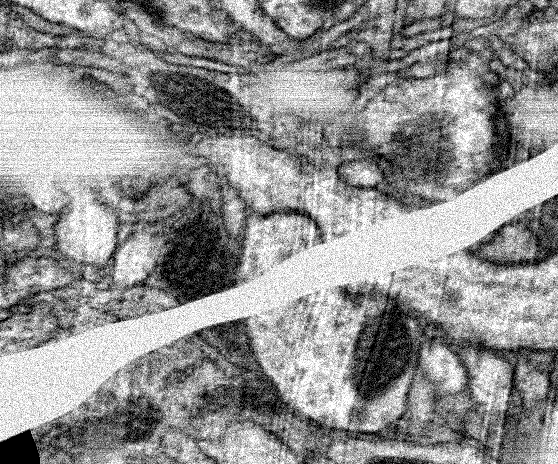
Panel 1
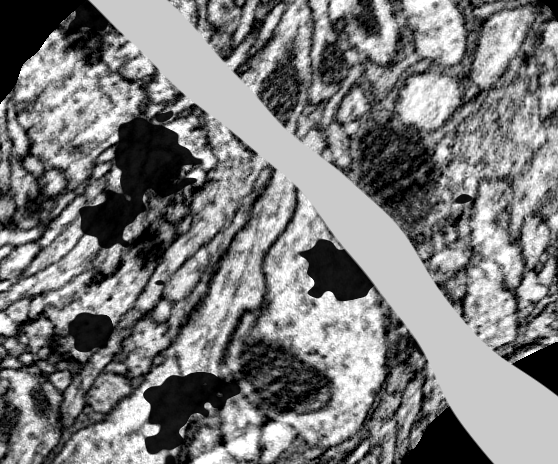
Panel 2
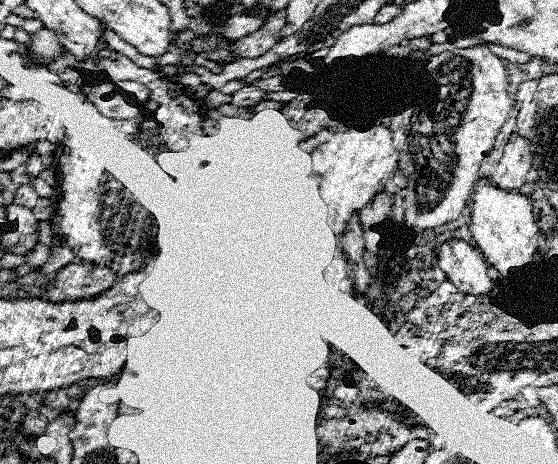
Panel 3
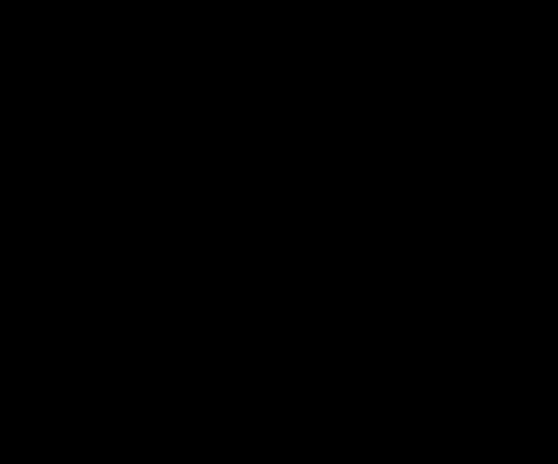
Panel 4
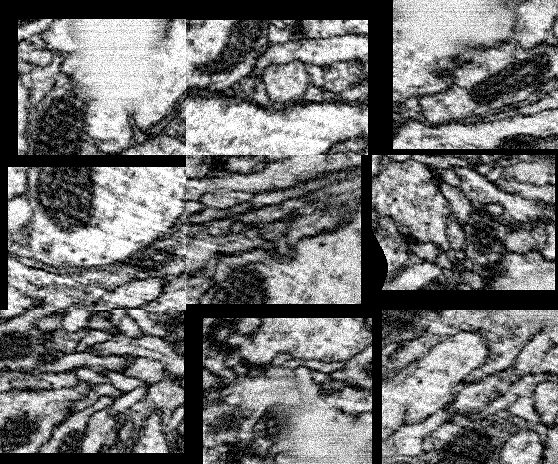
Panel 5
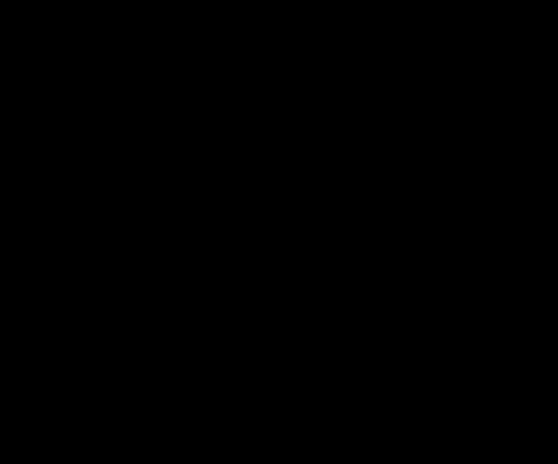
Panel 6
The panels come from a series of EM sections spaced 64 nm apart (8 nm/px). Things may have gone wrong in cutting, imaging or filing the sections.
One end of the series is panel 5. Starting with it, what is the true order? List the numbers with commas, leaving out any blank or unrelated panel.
5, 2, 1, 3

